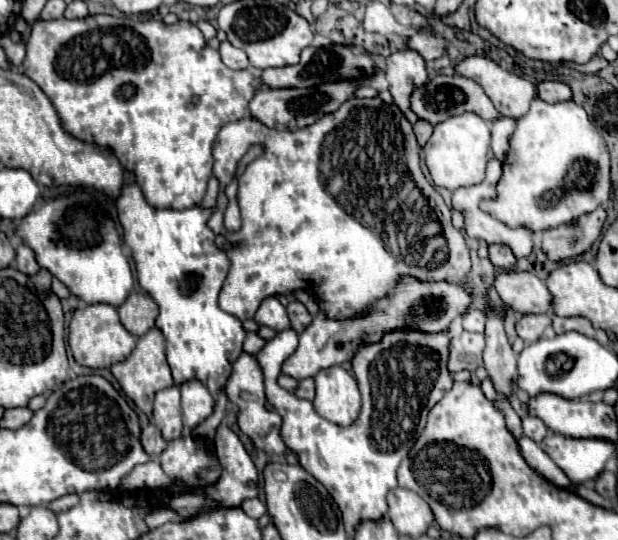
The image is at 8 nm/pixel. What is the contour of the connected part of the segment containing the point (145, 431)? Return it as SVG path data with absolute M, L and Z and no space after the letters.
M150 422L146 428L142 428L142 434L140 434L140 442L144 444L144 450L150 454L150 456L158 456L164 448L166 448L166 440L162 438L160 430L158 432L152 432L156 426Z

